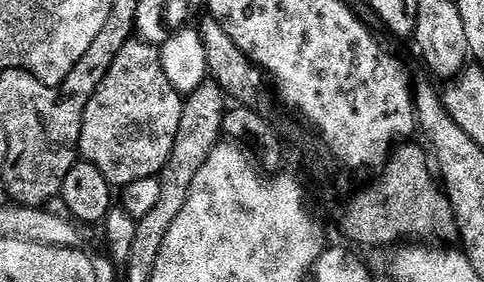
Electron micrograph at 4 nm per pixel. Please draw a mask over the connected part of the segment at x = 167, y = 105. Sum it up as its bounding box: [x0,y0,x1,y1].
[80,38,184,190]

